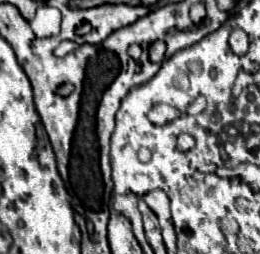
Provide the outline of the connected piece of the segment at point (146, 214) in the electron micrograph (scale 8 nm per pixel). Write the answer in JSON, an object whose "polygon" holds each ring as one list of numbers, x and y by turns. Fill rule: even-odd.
{"polygon":[[139,202,139,210,141,210,141,214,143,214,143,222,145,222,145,230,157,230,159,228,159,224,157,224,157,218,155,218,155,214,149,210,149,206,145,204,145,202]]}

